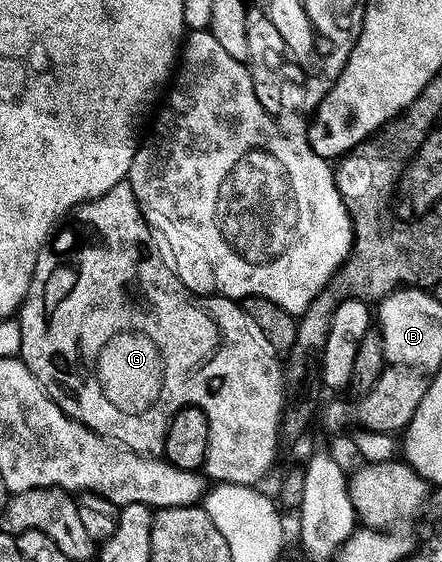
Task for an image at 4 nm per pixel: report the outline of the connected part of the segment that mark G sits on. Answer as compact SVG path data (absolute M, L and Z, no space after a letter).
M126 180L118 181L116 185L109 191L105 191L105 195L94 197L91 201L85 201L81 205L75 206L71 210L69 216L58 226L57 231L52 232L48 237L46 245L43 250L37 255L37 263L33 271L33 279L29 283L29 291L27 298L24 299L22 305L19 307L17 314L17 322L20 327L20 351L18 356L25 363L25 367L29 367L29 371L39 382L41 387L51 396L56 403L61 407L61 411L65 411L74 421L79 421L87 429L92 429L93 432L98 433L99 436L110 439L112 442L118 443L122 448L132 449L135 453L145 453L148 455L159 455L163 452L163 444L165 443L165 435L167 434L167 425L170 423L174 414L183 409L186 405L195 405L201 411L205 411L205 415L209 419L209 431L211 438L209 439L209 451L207 452L207 464L205 466L205 473L208 478L212 477L212 482L226 483L228 485L249 485L252 487L258 486L259 480L266 475L271 469L271 464L275 461L275 448L281 442L281 426L283 424L283 415L285 412L285 404L283 405L283 381L285 382L285 369L281 364L280 354L273 351L273 347L269 347L269 342L265 339L264 333L249 320L249 315L245 315L242 304L238 300L230 297L220 297L218 295L200 295L198 293L191 293L189 290L179 282L179 278L175 275L175 270L166 260L165 262L159 258L159 253L155 250L155 245L151 242L153 238L153 229L149 224L140 204L139 200L133 195L130 184Z

